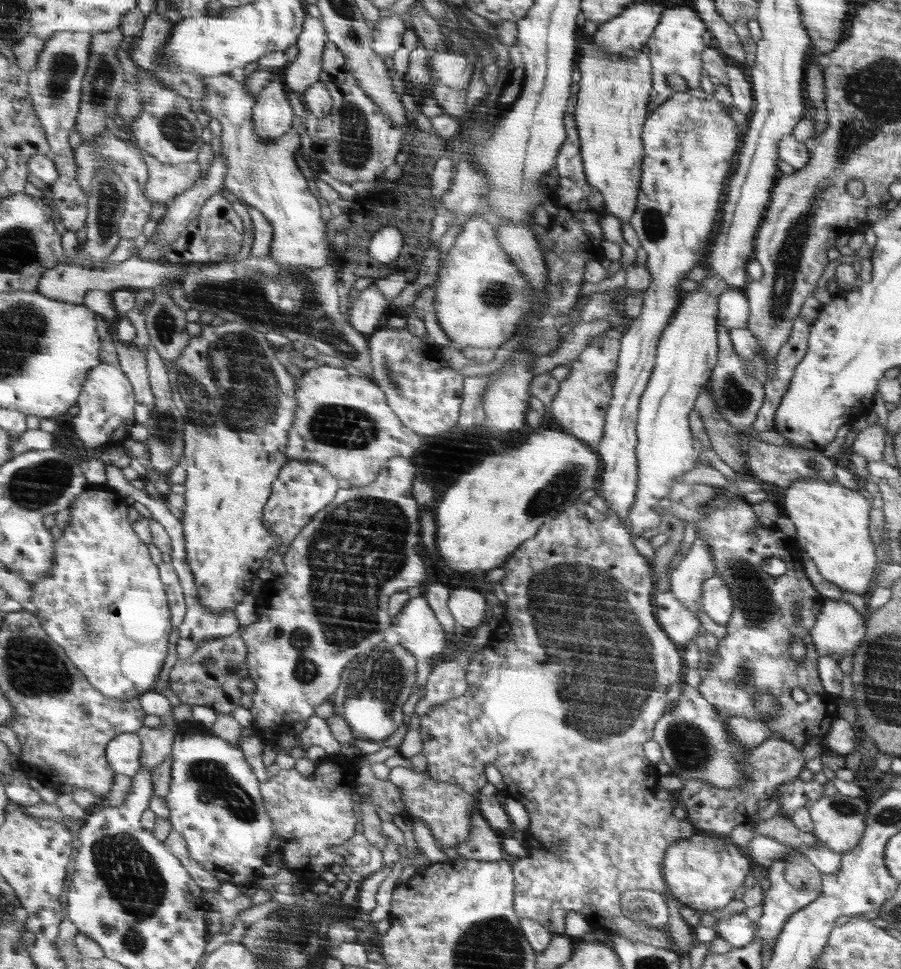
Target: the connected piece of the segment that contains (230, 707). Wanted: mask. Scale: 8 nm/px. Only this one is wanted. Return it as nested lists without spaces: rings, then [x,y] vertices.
[[[243,633],[212,639],[200,644],[189,658],[179,659],[171,670],[170,685],[184,704],[210,706],[218,712],[232,714],[242,706],[244,692],[240,684],[250,678],[248,674],[248,644]]]

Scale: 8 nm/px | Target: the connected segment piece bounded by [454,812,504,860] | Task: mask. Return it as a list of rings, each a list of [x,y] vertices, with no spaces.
[[[474,814],[470,824],[470,836],[466,842],[454,846],[458,859],[502,860],[500,838],[488,828],[488,822],[482,815]]]

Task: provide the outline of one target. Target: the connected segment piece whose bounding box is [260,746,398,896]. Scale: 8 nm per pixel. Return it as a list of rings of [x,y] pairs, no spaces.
[[[381,746],[380,750],[372,754],[362,754],[358,758],[358,763],[349,763],[342,754],[332,754],[322,758],[320,762],[315,763],[315,770],[309,776],[305,777],[300,774],[296,768],[292,769],[278,769],[273,776],[271,776],[266,782],[260,782],[260,792],[262,792],[266,812],[271,816],[272,825],[274,825],[276,837],[279,838],[278,851],[282,854],[284,868],[291,870],[296,876],[298,876],[298,882],[292,884],[292,895],[304,896],[304,892],[317,882],[321,878],[321,874],[326,871],[333,871],[333,868],[337,871],[340,865],[344,865],[344,856],[340,855],[336,848],[340,844],[344,844],[348,838],[354,836],[354,830],[356,830],[356,816],[354,816],[354,810],[352,810],[352,786],[356,784],[354,778],[358,775],[358,766],[360,761],[373,764],[384,762],[388,758],[392,758],[397,754],[396,748],[386,748]]]

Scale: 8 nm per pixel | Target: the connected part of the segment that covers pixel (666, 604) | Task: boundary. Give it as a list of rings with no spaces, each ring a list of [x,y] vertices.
[[[671,591],[658,593],[655,602],[660,626],[676,644],[688,644],[698,634],[698,626],[701,626],[698,616],[683,608]]]

